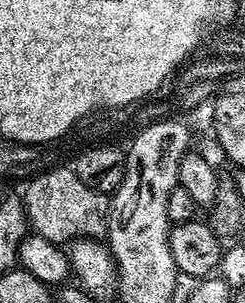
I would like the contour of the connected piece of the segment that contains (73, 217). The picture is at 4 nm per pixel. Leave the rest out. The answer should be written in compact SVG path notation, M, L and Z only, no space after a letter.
M71 168L45 170L29 182L23 193L25 217L32 233L58 244L69 244L79 238L104 239L109 233L110 195L93 190Z

